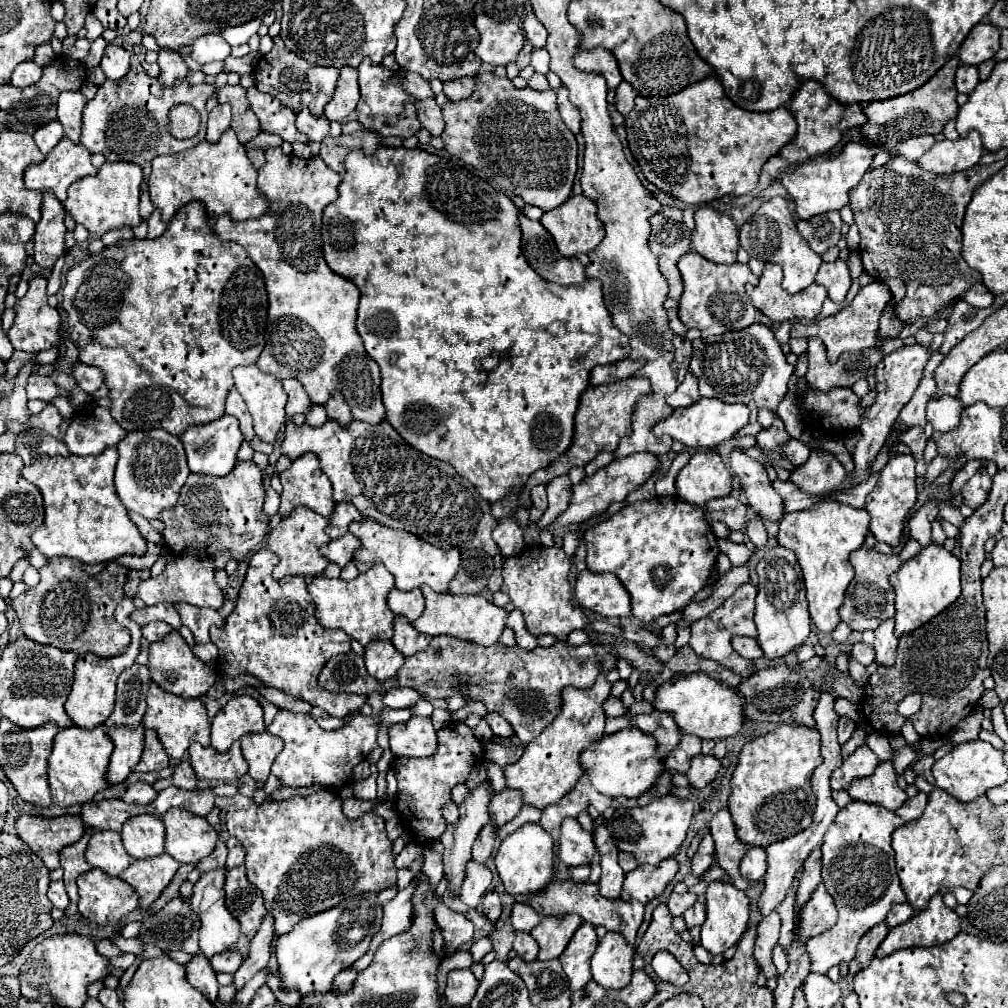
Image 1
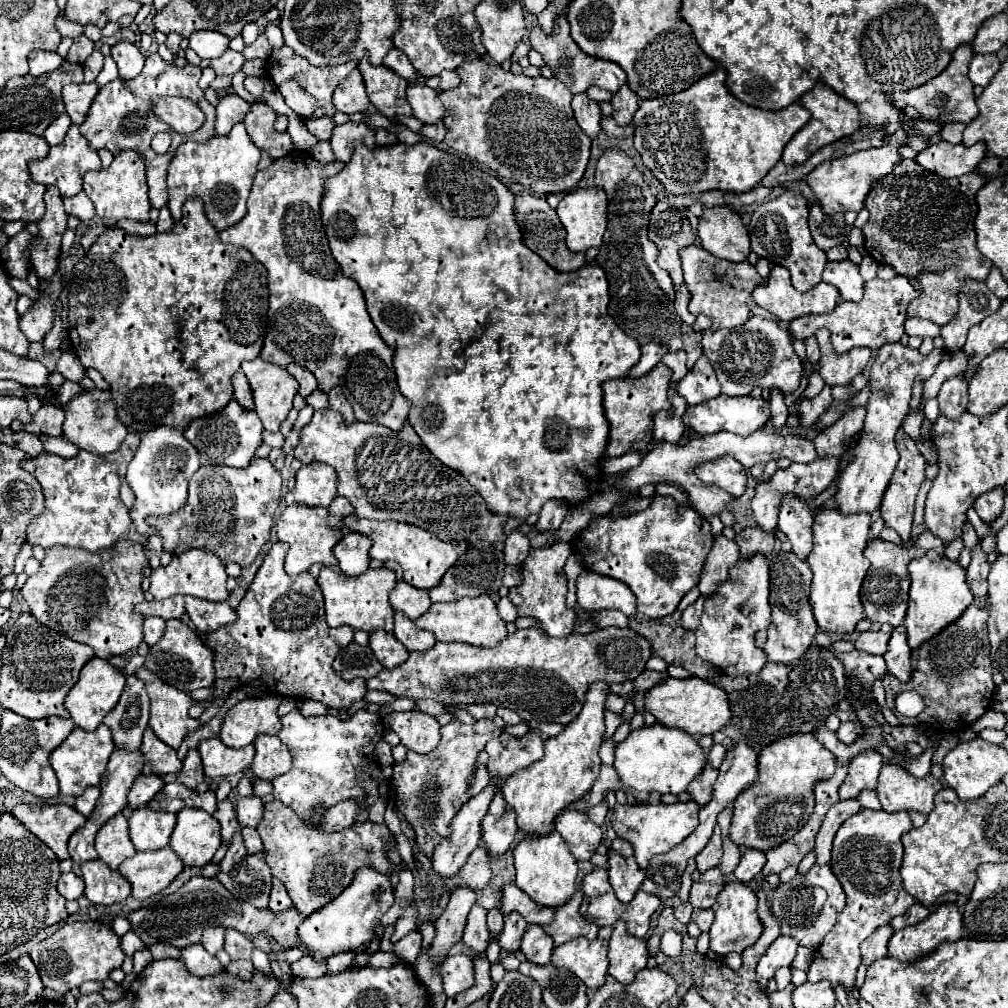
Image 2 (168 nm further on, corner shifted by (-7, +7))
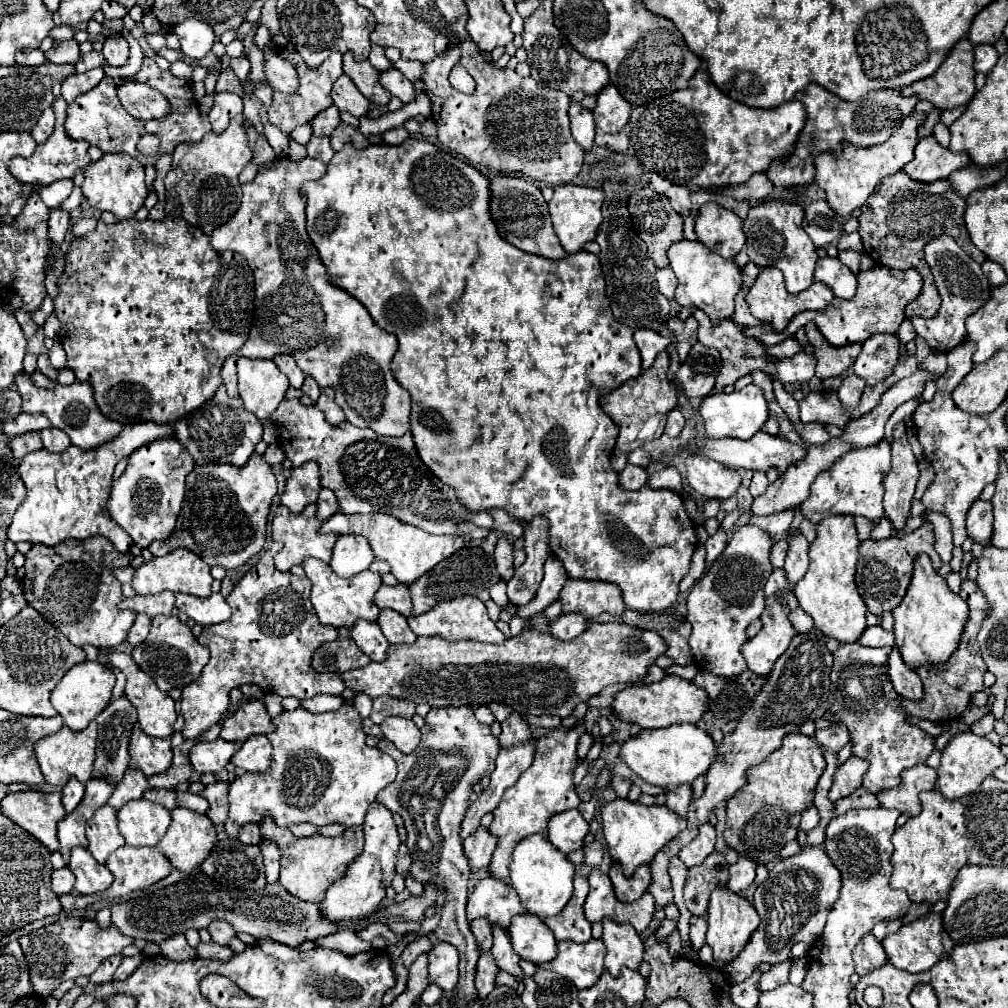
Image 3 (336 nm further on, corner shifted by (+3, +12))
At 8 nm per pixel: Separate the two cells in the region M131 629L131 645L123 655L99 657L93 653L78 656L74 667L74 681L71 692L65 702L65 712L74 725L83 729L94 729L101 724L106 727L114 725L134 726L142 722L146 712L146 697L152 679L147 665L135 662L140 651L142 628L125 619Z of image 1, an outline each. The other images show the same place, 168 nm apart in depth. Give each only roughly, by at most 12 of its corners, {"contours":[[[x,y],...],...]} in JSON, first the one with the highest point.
{"contours":[[[125,619],[123,655],[78,656],[65,712],[74,725],[105,724],[116,684],[140,651],[142,628]],[[133,663],[119,675],[104,726],[142,722],[152,679]]]}

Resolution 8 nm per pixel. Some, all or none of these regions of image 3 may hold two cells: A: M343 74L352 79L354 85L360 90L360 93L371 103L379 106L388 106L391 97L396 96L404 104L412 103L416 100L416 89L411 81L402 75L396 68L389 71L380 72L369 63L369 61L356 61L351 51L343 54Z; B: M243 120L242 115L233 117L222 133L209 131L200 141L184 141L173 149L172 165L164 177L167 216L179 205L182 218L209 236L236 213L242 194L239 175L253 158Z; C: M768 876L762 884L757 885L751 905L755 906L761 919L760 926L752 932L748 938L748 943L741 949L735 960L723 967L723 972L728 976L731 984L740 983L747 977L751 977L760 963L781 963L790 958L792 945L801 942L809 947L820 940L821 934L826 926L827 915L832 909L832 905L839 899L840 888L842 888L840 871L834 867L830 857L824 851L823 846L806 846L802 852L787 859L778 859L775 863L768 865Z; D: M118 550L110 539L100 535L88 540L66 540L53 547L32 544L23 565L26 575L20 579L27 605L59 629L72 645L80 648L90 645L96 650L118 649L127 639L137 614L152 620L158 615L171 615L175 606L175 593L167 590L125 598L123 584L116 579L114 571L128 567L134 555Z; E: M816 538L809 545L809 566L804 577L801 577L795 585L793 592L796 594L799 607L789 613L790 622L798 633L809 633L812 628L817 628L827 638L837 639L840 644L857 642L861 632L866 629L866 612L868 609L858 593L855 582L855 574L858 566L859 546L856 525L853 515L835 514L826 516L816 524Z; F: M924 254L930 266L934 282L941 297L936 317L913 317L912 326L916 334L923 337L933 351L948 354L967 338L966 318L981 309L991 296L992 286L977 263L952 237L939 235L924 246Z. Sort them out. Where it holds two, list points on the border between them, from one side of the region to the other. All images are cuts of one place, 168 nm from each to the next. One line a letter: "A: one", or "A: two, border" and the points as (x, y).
A: two, border (381, 72), (379, 74), (379, 83), (392, 96)
B: one
C: one
D: two, border (124, 597), (117, 605), (120, 608), (129, 608), (136, 614)
E: two, border (799, 605), (812, 619), (815, 627)
F: one

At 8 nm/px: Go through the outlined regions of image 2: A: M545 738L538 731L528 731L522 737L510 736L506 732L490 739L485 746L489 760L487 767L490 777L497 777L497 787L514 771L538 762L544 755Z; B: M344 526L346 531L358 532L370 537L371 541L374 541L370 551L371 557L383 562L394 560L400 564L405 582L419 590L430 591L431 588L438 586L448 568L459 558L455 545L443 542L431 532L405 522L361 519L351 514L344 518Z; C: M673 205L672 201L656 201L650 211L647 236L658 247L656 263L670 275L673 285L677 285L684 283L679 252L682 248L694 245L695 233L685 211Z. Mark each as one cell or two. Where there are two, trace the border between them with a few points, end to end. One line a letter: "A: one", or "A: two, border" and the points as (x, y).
A: one
B: one
C: one

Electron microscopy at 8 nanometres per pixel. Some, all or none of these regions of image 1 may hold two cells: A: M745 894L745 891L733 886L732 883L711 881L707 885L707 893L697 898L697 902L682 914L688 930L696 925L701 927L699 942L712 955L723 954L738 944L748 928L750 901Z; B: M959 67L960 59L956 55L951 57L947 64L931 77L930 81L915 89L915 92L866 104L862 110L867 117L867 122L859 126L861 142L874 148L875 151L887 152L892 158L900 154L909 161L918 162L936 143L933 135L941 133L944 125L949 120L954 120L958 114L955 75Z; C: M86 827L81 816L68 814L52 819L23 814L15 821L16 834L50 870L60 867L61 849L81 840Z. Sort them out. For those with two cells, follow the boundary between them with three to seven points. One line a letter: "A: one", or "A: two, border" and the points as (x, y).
A: two, border (703, 896), (705, 900), (705, 918), (699, 925)
B: two, border (932, 136), (930, 134), (923, 134), (907, 139), (898, 148), (899, 153)
C: one

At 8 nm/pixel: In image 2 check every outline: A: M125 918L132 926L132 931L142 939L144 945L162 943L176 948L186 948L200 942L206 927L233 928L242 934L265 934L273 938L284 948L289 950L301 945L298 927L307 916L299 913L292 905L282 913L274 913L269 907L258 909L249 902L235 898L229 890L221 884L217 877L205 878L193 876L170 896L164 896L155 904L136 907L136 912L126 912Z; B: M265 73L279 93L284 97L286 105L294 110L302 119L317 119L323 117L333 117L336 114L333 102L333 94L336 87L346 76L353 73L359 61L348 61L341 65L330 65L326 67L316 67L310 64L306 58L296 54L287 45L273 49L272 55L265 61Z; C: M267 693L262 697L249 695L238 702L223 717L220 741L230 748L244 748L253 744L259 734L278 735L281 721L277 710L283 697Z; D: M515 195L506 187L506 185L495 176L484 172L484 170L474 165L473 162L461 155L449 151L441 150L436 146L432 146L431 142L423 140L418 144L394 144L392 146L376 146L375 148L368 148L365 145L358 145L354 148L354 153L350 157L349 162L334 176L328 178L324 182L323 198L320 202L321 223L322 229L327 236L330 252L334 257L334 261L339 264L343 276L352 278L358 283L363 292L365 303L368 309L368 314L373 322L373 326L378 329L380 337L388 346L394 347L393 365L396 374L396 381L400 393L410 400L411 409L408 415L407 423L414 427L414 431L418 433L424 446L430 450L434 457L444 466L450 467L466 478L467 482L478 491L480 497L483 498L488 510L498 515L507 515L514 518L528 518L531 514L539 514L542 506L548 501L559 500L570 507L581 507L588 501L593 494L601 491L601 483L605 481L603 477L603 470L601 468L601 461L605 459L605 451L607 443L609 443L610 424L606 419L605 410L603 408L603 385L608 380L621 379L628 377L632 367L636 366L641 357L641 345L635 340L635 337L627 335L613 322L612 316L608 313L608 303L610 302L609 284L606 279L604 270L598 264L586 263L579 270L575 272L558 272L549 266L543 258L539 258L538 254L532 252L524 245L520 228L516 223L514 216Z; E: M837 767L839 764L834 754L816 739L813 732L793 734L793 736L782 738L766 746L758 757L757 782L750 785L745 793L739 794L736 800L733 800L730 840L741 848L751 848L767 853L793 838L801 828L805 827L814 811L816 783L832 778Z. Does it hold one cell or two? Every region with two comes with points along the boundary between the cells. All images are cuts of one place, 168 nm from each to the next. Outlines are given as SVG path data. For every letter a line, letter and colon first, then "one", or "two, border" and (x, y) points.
A: one
B: two, border (276, 86), (284, 80), (293, 77), (316, 100), (309, 118)
C: one
D: one
E: one

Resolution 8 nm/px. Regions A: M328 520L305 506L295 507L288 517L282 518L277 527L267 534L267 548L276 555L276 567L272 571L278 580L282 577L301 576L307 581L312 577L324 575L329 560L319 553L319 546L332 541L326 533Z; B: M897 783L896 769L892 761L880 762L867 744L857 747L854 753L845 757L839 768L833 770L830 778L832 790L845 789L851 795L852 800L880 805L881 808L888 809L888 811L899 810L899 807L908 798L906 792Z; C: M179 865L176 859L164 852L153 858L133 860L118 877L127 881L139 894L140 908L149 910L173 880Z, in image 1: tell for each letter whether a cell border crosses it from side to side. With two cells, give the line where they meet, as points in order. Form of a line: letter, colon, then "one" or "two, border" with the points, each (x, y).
A: one
B: two, border (880, 762), (871, 774), (854, 779), (846, 790)
C: one

